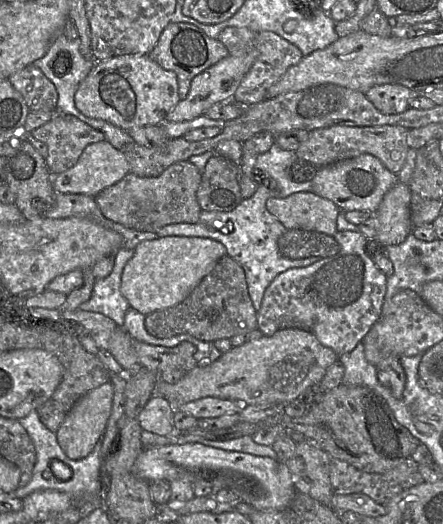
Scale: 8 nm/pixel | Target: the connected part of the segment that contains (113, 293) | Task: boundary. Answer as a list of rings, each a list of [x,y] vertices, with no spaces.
[[[125,247],[114,254],[112,272],[106,278],[95,280],[91,296],[79,306],[80,310],[105,315],[123,328],[130,306],[120,290],[121,276],[124,266],[132,256],[133,250]]]

